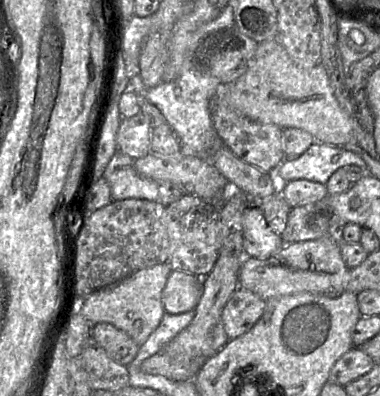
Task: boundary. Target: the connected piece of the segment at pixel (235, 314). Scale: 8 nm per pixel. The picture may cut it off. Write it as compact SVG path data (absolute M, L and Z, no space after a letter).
M239 287L222 310L222 321L228 338L235 339L250 331L263 315L265 307L265 300Z

